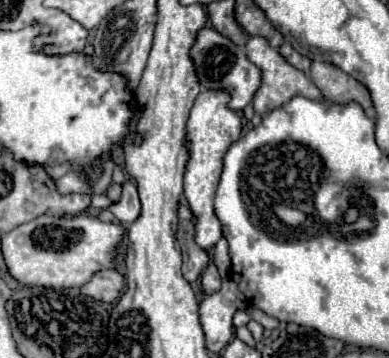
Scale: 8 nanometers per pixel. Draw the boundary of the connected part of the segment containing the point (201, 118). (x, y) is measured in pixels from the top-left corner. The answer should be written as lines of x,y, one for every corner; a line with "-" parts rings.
204,91
196,97
188,121
186,121
186,149
188,149
188,163
184,171
184,197
196,217
196,233
194,241
204,251
212,251
212,247
222,237
222,225
214,215
214,195
222,173
222,157
228,147
240,137
242,123
240,117
228,107
228,93
224,91

